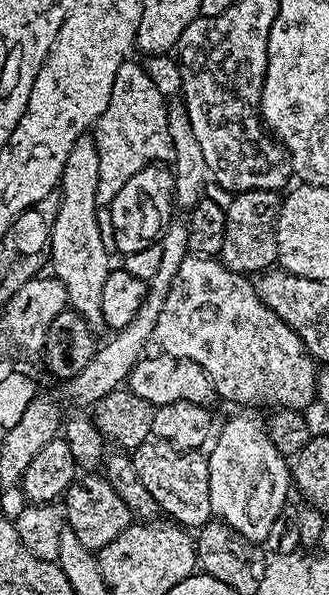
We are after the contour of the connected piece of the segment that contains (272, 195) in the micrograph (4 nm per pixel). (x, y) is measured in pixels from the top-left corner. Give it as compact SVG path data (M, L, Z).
M251 189L245 193L235 194L231 198L232 202L227 202L224 214L226 215L226 235L222 235L222 251L219 255L219 262L224 268L234 271L235 273L242 273L245 275L259 275L265 270L273 268L278 261L278 243L276 242L276 217L280 214L280 203L282 200L281 194L275 189Z

